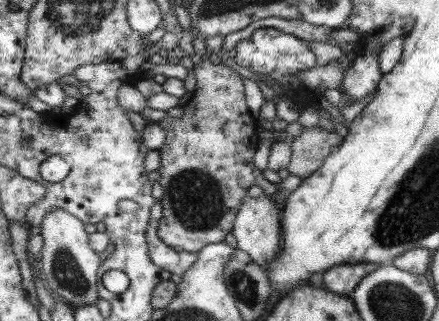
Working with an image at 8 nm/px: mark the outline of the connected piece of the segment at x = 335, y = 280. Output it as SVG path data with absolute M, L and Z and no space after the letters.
M385 261L385 263L349 263L349 265L333 265L331 269L323 271L323 285L326 291L335 293L339 296L350 296L354 293L354 290L360 285L361 279L368 273L375 271L381 264L391 263L391 261Z

